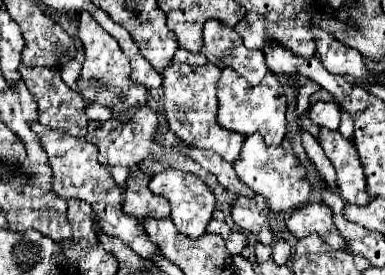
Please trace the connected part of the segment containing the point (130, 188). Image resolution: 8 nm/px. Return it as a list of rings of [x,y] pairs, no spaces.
[[[130,168],[130,178],[126,186],[124,196],[124,214],[136,216],[140,220],[140,226],[144,226],[150,218],[168,218],[170,216],[170,204],[164,198],[154,196],[148,190],[150,174],[146,174],[142,168]]]

